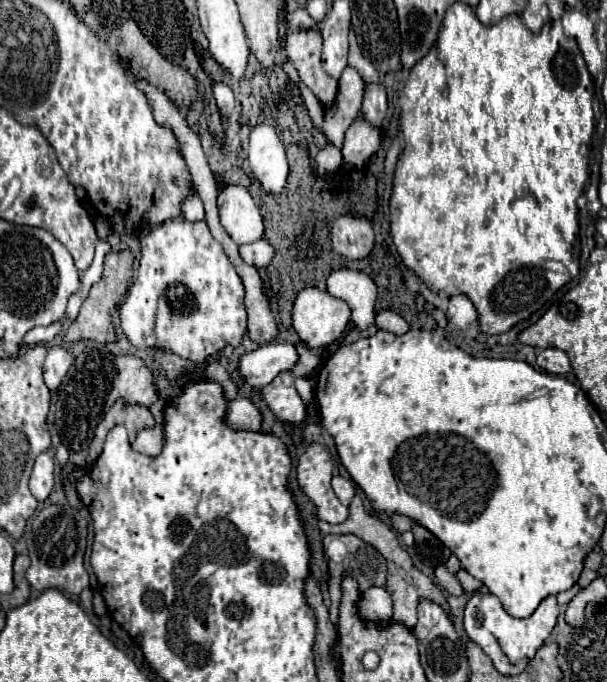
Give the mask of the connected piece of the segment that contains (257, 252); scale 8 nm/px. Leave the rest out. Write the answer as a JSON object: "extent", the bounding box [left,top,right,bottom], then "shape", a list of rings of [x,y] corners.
{"extent":[240,238,274,268],"shape":[[[262,238],[252,244],[240,246],[240,256],[246,264],[252,264],[256,268],[266,268],[274,258],[274,246],[266,238]]]}

